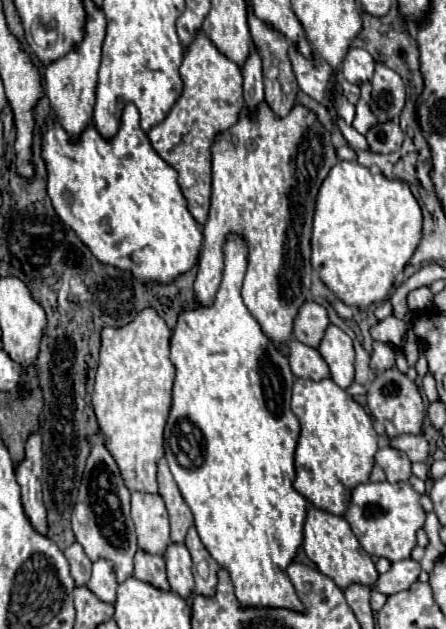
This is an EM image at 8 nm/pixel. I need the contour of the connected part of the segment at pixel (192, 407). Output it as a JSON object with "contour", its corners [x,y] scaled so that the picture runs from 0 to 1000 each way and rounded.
{"contour":[[[522,374],[500,396],[504,405],[504,428],[500,428],[500,447],[491,453],[491,463],[482,469],[482,479],[473,485],[451,485],[442,479],[433,479],[428,485],[419,485],[397,507],[397,520],[383,529],[383,574],[397,587],[392,593],[392,609],[388,609],[388,644],[383,644],[383,657],[370,676],[370,727],[379,733],[379,746],[419,797],[419,803],[433,812],[437,822],[437,838],[446,844],[446,857],[455,860],[455,866],[464,870],[464,876],[473,879],[473,886],[513,908],[518,924],[527,930],[527,946],[536,952],[536,959],[545,965],[554,962],[608,962],[608,965],[643,965],[643,968],[661,968],[661,971],[679,971],[675,955],[666,952],[666,943],[643,917],[643,898],[657,892],[666,870],[679,860],[679,819],[688,816],[688,797],[679,793],[675,784],[661,781],[657,765],[661,765],[661,736],[657,736],[657,723],[661,723],[661,707],[670,698],[670,669],[652,653],[652,615],[661,606],[661,596],[652,593],[643,564],[590,529],[585,517],[576,514],[576,507],[563,501],[563,494],[549,488],[545,475],[540,475],[540,453],[545,453],[545,440],[549,440],[549,428],[554,428],[554,383],[540,374]]]}

